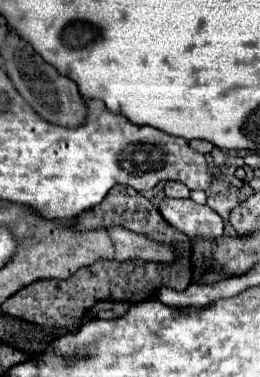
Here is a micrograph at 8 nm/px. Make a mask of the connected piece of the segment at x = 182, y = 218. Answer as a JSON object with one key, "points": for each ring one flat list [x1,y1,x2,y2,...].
{"points":[[163,198,159,210,171,226,179,228,193,240,217,240,223,236,223,220,209,206,199,206,193,200]]}

